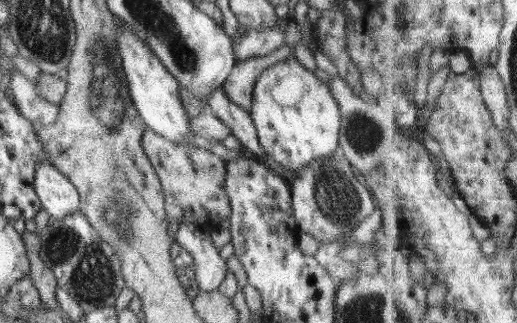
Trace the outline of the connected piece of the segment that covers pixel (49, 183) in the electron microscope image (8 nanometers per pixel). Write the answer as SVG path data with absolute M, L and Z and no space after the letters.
M43 161L35 167L33 188L42 209L55 221L63 221L80 209L77 189L49 162Z

